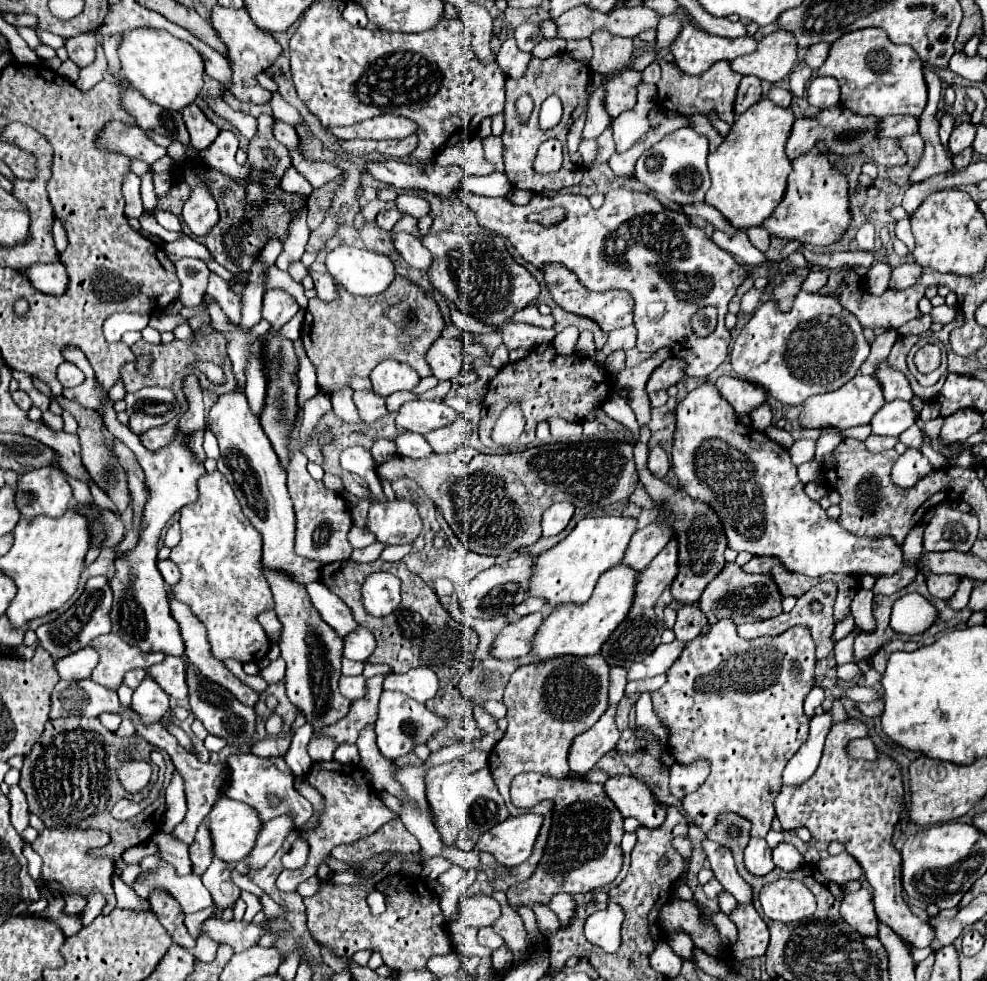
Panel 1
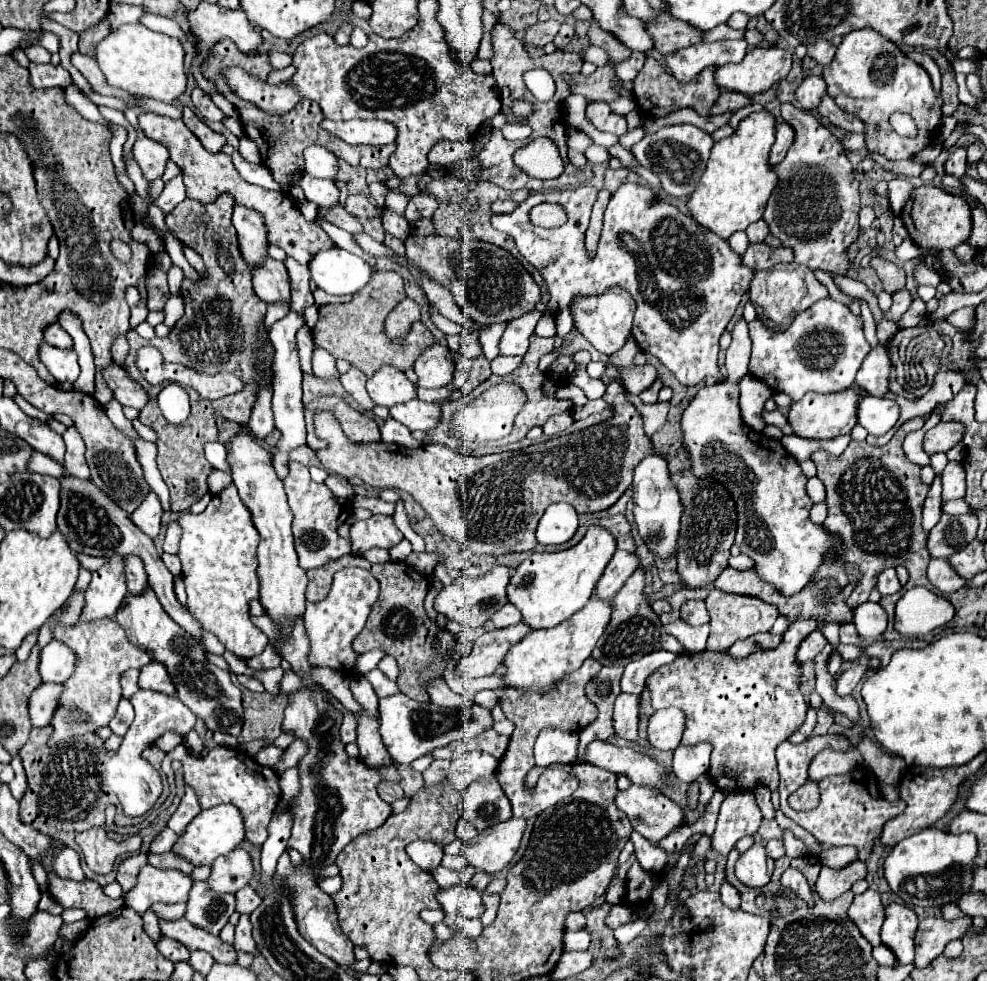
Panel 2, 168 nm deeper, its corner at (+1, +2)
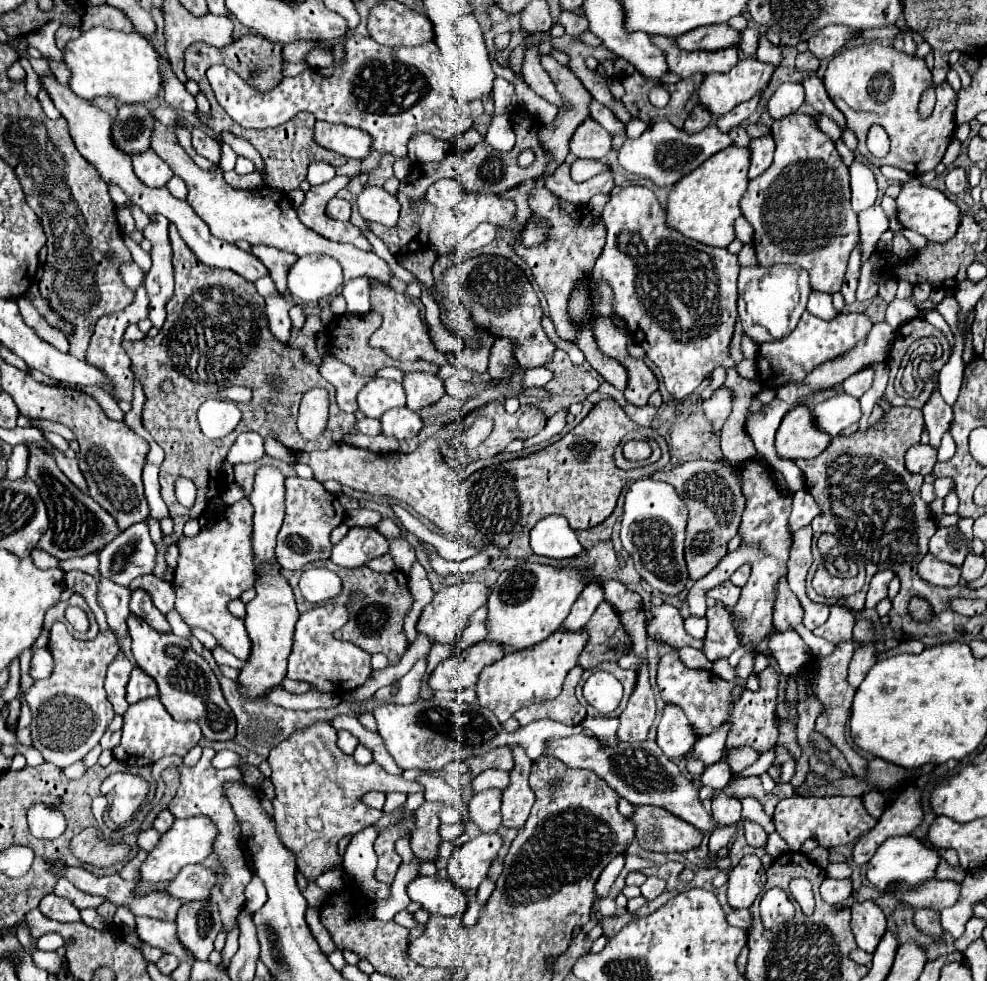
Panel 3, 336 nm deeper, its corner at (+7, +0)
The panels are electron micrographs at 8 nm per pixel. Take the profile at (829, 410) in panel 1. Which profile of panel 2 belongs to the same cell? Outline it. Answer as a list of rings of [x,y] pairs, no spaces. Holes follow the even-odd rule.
[[[858,385],[846,389],[846,391],[838,391],[838,393],[830,393],[830,395],[822,395],[822,393],[806,393],[800,401],[796,401],[790,411],[788,411],[788,423],[792,427],[792,433],[804,439],[834,439],[838,435],[846,435],[854,429],[854,403],[858,403],[860,395],[858,395]]]

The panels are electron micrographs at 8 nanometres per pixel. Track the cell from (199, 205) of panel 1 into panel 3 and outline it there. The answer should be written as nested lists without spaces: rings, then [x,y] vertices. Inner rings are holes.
[[[166,129],[166,131],[154,131],[154,133],[152,133],[152,149],[154,149],[154,151],[156,151],[156,153],[158,153],[158,155],[160,155],[160,157],[162,157],[162,159],[164,159],[164,161],[166,161],[168,165],[170,165],[170,169],[174,171],[174,175],[178,175],[178,177],[180,177],[180,179],[182,179],[182,181],[186,183],[186,189],[188,189],[188,197],[186,197],[186,201],[190,203],[190,207],[194,209],[194,213],[202,217],[202,221],[204,221],[204,223],[206,223],[206,225],[210,227],[210,231],[212,231],[212,233],[214,233],[214,235],[216,235],[218,239],[222,239],[222,241],[228,241],[228,243],[232,243],[232,245],[236,245],[238,241],[248,241],[248,243],[252,243],[252,245],[268,245],[268,247],[276,247],[276,249],[282,249],[282,251],[294,253],[294,255],[298,255],[298,257],[302,257],[302,255],[310,255],[310,253],[322,253],[322,255],[332,255],[334,259],[338,259],[338,261],[340,261],[340,265],[342,265],[342,269],[344,269],[344,283],[342,284],[342,287],[339,287],[334,293],[330,294],[328,297],[324,297],[318,301],[318,304],[320,305],[320,307],[322,307],[321,319],[324,323],[325,328],[328,327],[330,321],[332,321],[332,319],[334,319],[335,317],[335,315],[330,311],[330,301],[332,301],[334,297],[337,297],[342,293],[344,285],[346,285],[348,281],[356,277],[366,275],[372,277],[372,279],[380,279],[380,281],[384,281],[384,283],[390,283],[390,277],[392,277],[392,273],[390,273],[390,267],[386,265],[386,261],[384,261],[384,259],[380,259],[380,257],[378,257],[378,255],[374,255],[372,251],[364,252],[358,249],[357,247],[354,247],[353,245],[344,245],[344,243],[334,243],[334,241],[328,241],[328,239],[320,237],[320,235],[318,235],[316,231],[312,231],[312,229],[308,229],[306,225],[302,225],[302,221],[300,221],[300,219],[296,217],[296,209],[294,209],[294,207],[292,207],[292,203],[288,201],[288,199],[290,199],[288,195],[276,193],[276,191],[268,189],[268,187],[262,187],[262,189],[254,189],[254,191],[240,191],[240,189],[232,189],[232,187],[230,187],[230,185],[228,185],[228,183],[224,181],[224,171],[222,171],[220,167],[216,167],[214,171],[206,171],[206,169],[200,169],[200,167],[198,167],[198,165],[196,165],[196,163],[192,161],[192,157],[190,157],[190,155],[188,155],[188,153],[184,151],[184,147],[180,147],[180,143],[178,143],[178,139],[176,139],[174,131],[170,131],[170,129]]]

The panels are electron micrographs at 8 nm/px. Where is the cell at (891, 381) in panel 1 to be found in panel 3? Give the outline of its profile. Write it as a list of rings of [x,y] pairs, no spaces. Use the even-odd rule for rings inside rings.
[[[874,365],[864,367],[862,371],[850,375],[850,377],[842,383],[842,387],[844,387],[844,391],[846,391],[848,395],[852,395],[852,397],[862,397],[862,395],[872,387],[872,381],[874,381]]]

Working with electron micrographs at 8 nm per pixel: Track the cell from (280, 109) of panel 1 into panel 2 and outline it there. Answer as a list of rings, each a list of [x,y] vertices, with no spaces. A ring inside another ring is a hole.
[[[324,119],[322,127],[346,141],[348,145],[388,145],[394,143],[394,125],[386,121],[330,121]]]

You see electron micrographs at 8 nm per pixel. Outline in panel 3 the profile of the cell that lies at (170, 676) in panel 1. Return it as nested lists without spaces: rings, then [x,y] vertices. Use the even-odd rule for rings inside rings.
[[[134,667],[134,671],[130,673],[130,681],[126,685],[126,699],[128,703],[136,703],[148,697],[158,697],[156,681],[152,681],[152,677],[148,677],[148,673],[144,673],[140,667]]]

